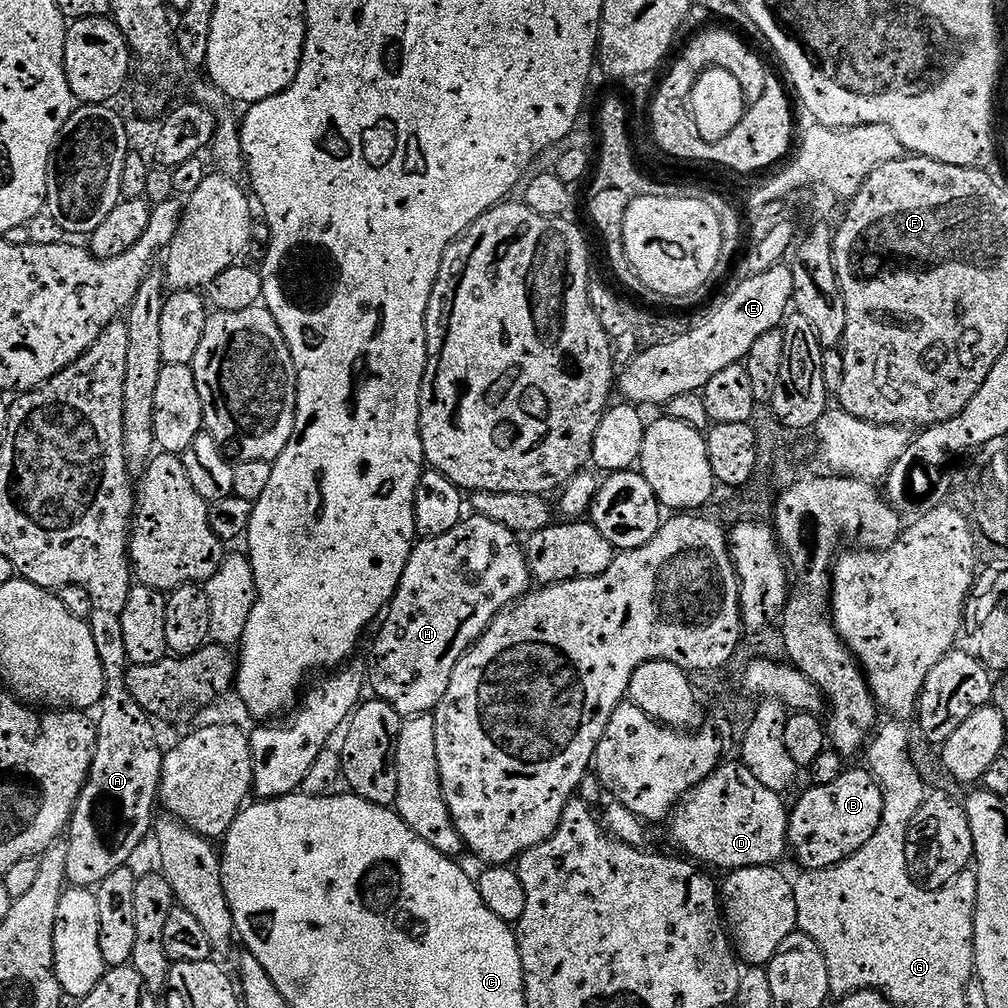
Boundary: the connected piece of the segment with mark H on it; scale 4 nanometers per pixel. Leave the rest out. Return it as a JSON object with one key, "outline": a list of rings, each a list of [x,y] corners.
{"outline":[[[472,514],[461,523],[459,528],[450,530],[441,536],[429,536],[421,539],[415,545],[410,554],[410,558],[406,562],[406,570],[400,579],[398,590],[392,596],[392,602],[386,609],[386,615],[383,617],[384,625],[380,628],[380,633],[376,636],[376,641],[372,644],[372,661],[366,667],[366,680],[374,691],[375,699],[385,700],[394,711],[400,713],[401,717],[411,718],[413,716],[423,716],[431,713],[440,705],[442,698],[446,694],[446,690],[450,686],[450,678],[454,674],[454,666],[464,657],[464,653],[483,636],[488,627],[492,625],[492,619],[498,613],[504,611],[505,608],[516,603],[517,600],[528,595],[533,587],[532,571],[528,569],[528,558],[526,555],[525,545],[522,543],[521,537],[515,532],[510,531],[506,526],[499,525],[490,518]]]}

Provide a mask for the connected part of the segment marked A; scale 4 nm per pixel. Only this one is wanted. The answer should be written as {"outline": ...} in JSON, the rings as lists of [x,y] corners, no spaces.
{"outline":[[[98,650],[99,661],[103,664],[104,672],[104,696],[100,703],[100,720],[99,716],[96,722],[97,734],[96,734],[96,746],[95,746],[95,756],[92,759],[91,770],[88,774],[88,780],[84,785],[83,790],[80,792],[79,802],[76,804],[76,809],[73,812],[72,822],[68,827],[68,864],[67,864],[67,881],[73,887],[79,888],[96,888],[102,883],[106,878],[114,872],[114,870],[125,867],[130,858],[130,854],[134,852],[138,844],[142,842],[143,838],[146,837],[148,833],[151,833],[154,824],[154,806],[157,807],[159,799],[159,789],[161,780],[161,766],[164,764],[164,748],[160,746],[158,742],[158,734],[154,726],[155,721],[153,717],[149,715],[148,712],[142,710],[142,706],[139,706],[137,700],[132,694],[130,694],[129,687],[126,686],[125,674],[128,672],[130,667],[130,661],[126,650]]]}

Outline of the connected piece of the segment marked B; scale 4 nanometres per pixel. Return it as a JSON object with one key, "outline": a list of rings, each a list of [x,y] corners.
{"outline":[[[867,767],[852,768],[829,784],[812,788],[791,809],[788,843],[804,870],[827,870],[862,850],[882,822],[883,792]]]}

